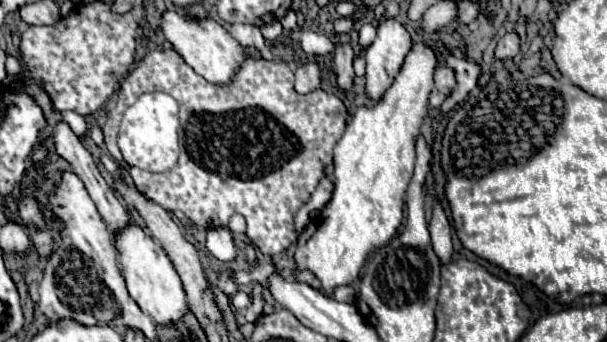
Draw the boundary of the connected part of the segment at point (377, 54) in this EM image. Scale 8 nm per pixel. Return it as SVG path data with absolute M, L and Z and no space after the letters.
M386 17L378 25L378 35L366 49L366 93L370 99L378 101L392 85L410 47L410 33L398 19Z

